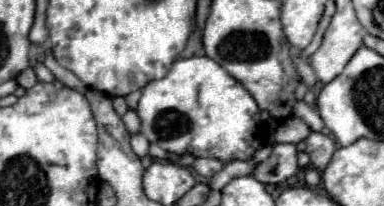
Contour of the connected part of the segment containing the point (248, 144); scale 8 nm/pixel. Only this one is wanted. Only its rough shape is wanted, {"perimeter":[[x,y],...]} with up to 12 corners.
{"perimeter":[[209,57],[147,83],[147,141],[247,161],[267,143],[251,93]]}

